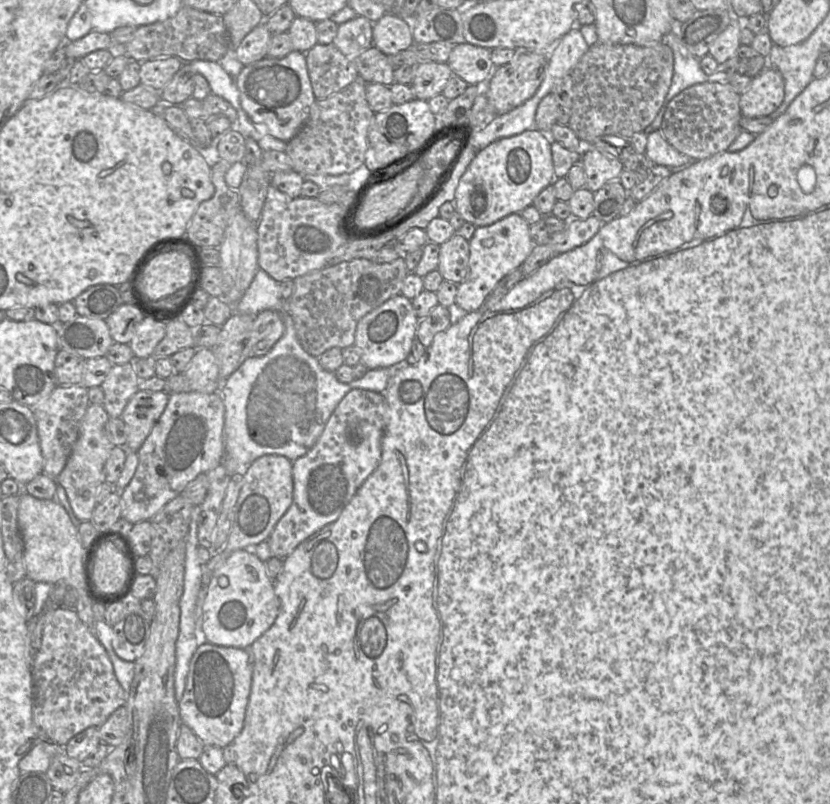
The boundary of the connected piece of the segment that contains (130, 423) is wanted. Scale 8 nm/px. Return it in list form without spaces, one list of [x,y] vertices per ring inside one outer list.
[[[138,390],[130,398],[121,415],[127,427],[127,452],[139,450],[163,413],[168,399],[166,392],[150,390]]]

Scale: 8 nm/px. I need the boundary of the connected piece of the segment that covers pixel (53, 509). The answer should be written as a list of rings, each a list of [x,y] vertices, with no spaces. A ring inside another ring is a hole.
[[[21,492],[18,527],[23,541],[26,577],[35,583],[64,582],[77,591],[78,597],[80,593],[85,593],[83,570],[86,548],[83,546],[78,528],[59,502],[54,499],[38,499],[26,492]]]

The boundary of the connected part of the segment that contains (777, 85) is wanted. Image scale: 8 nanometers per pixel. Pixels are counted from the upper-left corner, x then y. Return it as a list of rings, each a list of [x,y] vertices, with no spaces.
[[[774,67],[763,70],[740,96],[741,114],[747,118],[768,116],[783,102],[785,95],[784,79]]]

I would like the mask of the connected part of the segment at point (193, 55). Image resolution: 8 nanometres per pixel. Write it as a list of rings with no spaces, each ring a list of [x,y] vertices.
[[[183,5],[172,18],[138,27],[125,46],[115,49],[127,55],[131,61],[141,63],[162,57],[176,57],[187,63],[220,62],[231,48],[232,40],[223,16]]]

